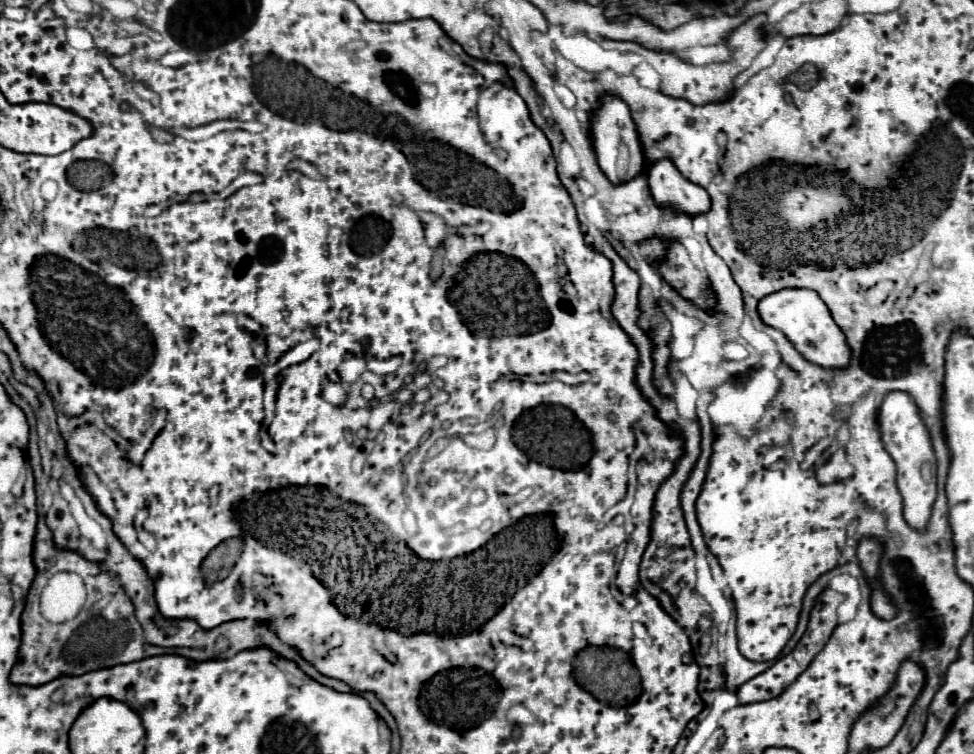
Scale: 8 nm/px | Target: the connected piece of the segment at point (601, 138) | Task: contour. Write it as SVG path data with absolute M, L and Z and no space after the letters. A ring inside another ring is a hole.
M612 95L602 97L600 109L592 115L592 143L594 143L594 151L596 151L602 173L614 185L632 181L634 177L638 177L638 173L644 173L646 159L644 159L644 151L638 139L636 123L630 117L628 105L620 97L612 97Z

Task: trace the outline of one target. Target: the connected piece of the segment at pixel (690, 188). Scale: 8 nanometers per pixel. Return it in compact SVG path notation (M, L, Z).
M670 159L656 161L648 169L648 185L658 207L674 209L686 215L700 215L710 209L706 189L684 179Z

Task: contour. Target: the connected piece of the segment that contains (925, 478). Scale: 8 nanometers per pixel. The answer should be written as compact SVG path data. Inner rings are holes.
M890 391L880 407L878 415L880 435L886 451L898 467L898 489L904 499L904 519L912 529L920 533L932 515L932 505L936 501L936 457L930 441L930 433L920 417L920 409L914 399L904 391Z

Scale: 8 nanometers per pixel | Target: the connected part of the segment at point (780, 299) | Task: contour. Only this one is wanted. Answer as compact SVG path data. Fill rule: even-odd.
M780 289L778 293L770 293L758 303L758 315L766 325L786 333L792 345L810 363L822 365L824 369L850 367L850 345L846 345L846 335L830 317L828 305L812 289Z

